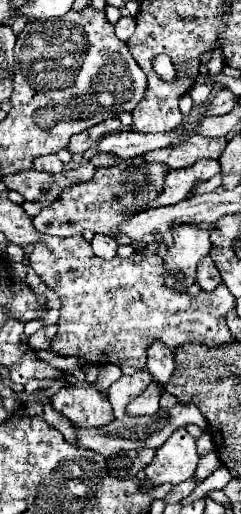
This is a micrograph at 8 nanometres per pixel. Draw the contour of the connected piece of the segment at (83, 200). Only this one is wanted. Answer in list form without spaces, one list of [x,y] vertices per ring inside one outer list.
[[[140,157],[124,159],[114,167],[98,167],[96,175],[88,183],[80,183],[69,187],[58,201],[50,207],[44,207],[36,219],[34,227],[40,233],[46,235],[74,235],[90,229],[92,233],[104,233],[104,235],[116,235],[118,225],[132,217],[128,211],[142,209],[146,203],[150,203],[162,189],[164,177],[168,173],[168,165],[164,163],[144,163]]]

